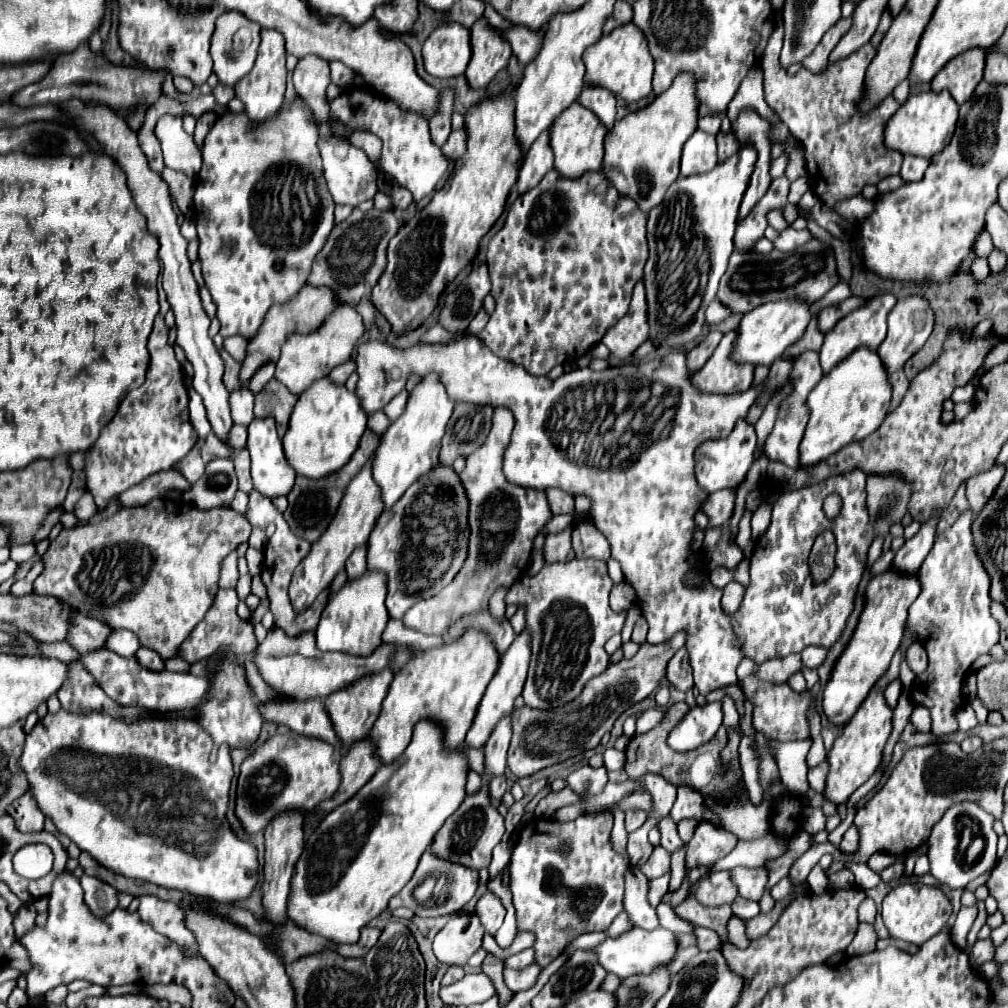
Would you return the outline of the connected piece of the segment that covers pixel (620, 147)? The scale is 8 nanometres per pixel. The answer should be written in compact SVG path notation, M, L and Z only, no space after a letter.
M678 73L672 85L658 95L648 107L616 121L614 133L606 137L604 175L620 193L632 197L638 207L648 213L662 201L670 183L676 181L680 169L680 153L688 137L698 129L698 97L696 77L692 73Z

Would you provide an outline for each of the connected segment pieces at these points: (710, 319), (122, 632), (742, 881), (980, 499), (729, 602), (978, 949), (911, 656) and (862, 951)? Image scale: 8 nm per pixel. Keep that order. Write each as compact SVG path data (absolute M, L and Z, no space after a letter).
M712 301L710 309L706 309L706 323L708 325L718 325L726 317L730 317L730 309L726 309L724 305L718 305L718 301Z
M114 629L106 647L110 651L118 653L120 657L136 657L136 651L140 649L140 641L134 633L130 633L126 629Z
M736 867L730 871L730 879L738 889L738 895L744 899L752 899L752 901L760 901L768 875L766 869L748 869L748 867Z
M994 465L994 469L990 469L988 473L970 477L966 481L966 495L970 501L970 507L974 513L980 513L984 509L984 505L990 501L990 497L994 495L996 487L1000 485L1002 477L1004 477L1006 467L1004 465Z
M732 581L723 589L721 606L726 614L730 614L730 607L739 607L746 588L738 582Z
M984 939L984 941L976 941L974 947L972 947L972 959L978 966L990 961L994 957L994 943L990 939Z
M912 643L906 649L906 663L916 675L922 675L926 671L926 651L922 649L920 643Z
M860 923L854 941L846 949L846 955L866 955L866 953L874 951L876 941L878 941L878 937L876 937L874 927L866 925L866 923Z

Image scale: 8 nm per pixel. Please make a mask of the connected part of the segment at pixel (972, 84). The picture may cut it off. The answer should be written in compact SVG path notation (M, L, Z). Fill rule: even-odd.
M970 49L954 59L950 59L948 65L930 81L930 89L934 93L940 93L944 89L950 91L952 99L962 105L970 99L972 91L976 89L978 81L982 81L982 65L986 59L984 49Z

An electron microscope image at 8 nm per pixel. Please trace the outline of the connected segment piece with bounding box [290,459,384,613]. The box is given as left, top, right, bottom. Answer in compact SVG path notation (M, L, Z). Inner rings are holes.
M370 459L362 467L362 471L348 483L344 497L338 505L338 511L334 519L330 521L328 529L322 533L318 541L312 543L310 553L304 557L304 561L294 571L294 577L290 583L290 601L296 613L304 613L312 605L312 601L318 597L318 593L332 583L336 573L344 569L344 563L348 555L354 551L354 547L364 545L368 541L368 535L372 527L376 525L382 511L384 511L384 501L382 501L380 487L376 485L372 477L372 459Z

